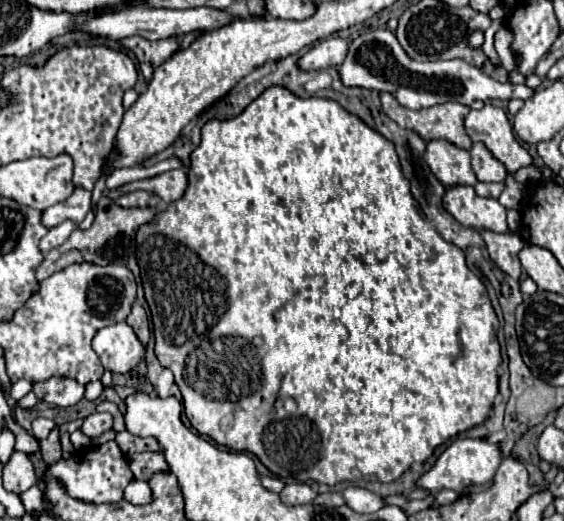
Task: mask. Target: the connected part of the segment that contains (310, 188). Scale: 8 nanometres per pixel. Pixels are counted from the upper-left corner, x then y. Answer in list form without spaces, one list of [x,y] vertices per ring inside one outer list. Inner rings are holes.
[[[272,86],[268,88],[262,96],[258,96],[240,116],[220,122],[220,120],[210,120],[204,124],[202,128],[202,142],[200,146],[192,152],[192,168],[188,172],[188,190],[186,194],[168,204],[166,210],[158,212],[154,216],[152,222],[140,226],[138,234],[136,234],[136,258],[138,258],[138,266],[142,268],[142,284],[144,284],[144,292],[146,292],[146,302],[150,306],[150,314],[152,314],[152,324],[154,324],[154,336],[156,336],[156,356],[160,360],[162,366],[170,368],[174,372],[176,384],[182,392],[182,400],[184,400],[184,412],[190,420],[190,424],[204,436],[208,436],[210,440],[214,440],[220,446],[226,446],[230,450],[248,450],[254,456],[258,456],[258,460],[270,468],[272,474],[276,474],[278,478],[294,478],[298,482],[306,482],[306,480],[316,480],[320,484],[340,484],[340,482],[358,482],[360,478],[364,480],[376,480],[376,482],[396,482],[406,470],[412,468],[412,464],[424,464],[434,450],[448,442],[450,438],[454,438],[456,434],[470,430],[474,426],[480,426],[486,422],[486,418],[490,416],[494,398],[498,394],[498,366],[500,366],[500,344],[496,338],[496,312],[490,304],[486,286],[482,284],[482,280],[466,266],[464,262],[464,252],[460,248],[456,248],[454,244],[446,242],[436,230],[434,226],[422,216],[422,212],[418,210],[418,202],[414,200],[412,192],[410,192],[410,182],[404,178],[394,144],[388,142],[386,138],[382,138],[376,130],[372,130],[370,126],[366,126],[358,116],[346,112],[338,102],[334,100],[324,100],[324,98],[298,98],[292,92],[288,92],[282,86]],[[460,356],[460,366],[452,366],[454,360]],[[274,414],[278,414],[278,418],[290,418],[290,422],[280,422],[274,420]]]

